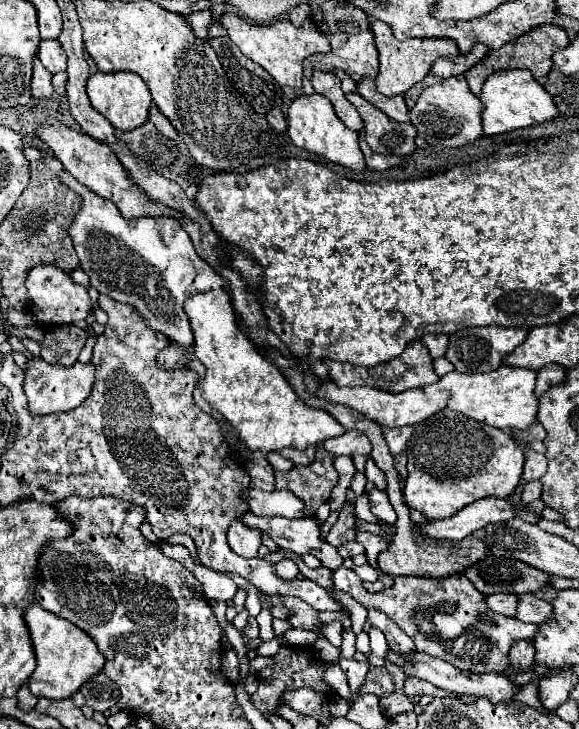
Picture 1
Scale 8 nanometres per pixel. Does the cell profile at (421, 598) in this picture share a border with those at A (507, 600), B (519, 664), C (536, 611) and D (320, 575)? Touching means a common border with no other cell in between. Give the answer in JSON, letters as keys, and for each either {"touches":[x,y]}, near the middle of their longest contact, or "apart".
{"A":{"touches":[496,611]},"B":{"touches":[511,647]},"C":{"touches":[526,621]},"D":{"touches":[332,581]}}

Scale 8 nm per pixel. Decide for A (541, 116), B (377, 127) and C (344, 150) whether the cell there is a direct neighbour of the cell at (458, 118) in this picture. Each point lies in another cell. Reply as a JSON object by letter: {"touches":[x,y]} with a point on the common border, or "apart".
{"A":{"touches":[480,115]},"B":{"touches":[414,127]},"C":"apart"}

